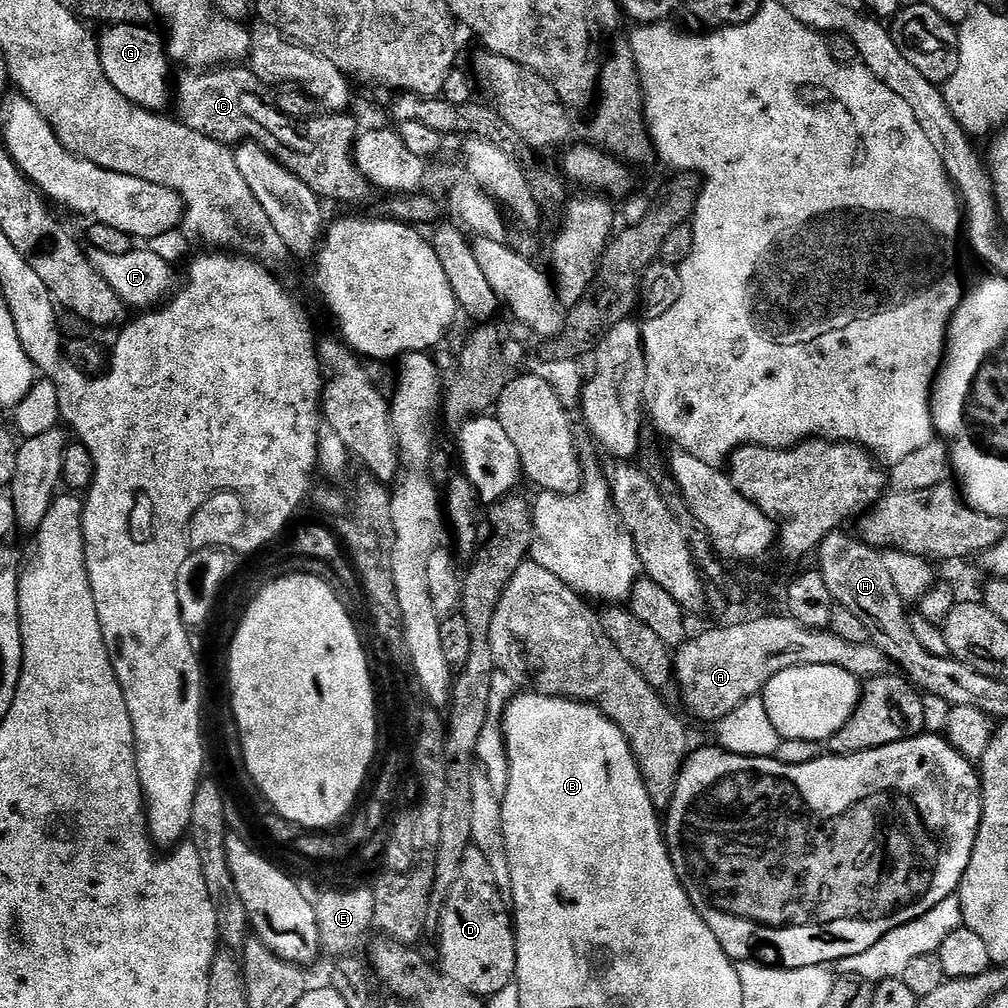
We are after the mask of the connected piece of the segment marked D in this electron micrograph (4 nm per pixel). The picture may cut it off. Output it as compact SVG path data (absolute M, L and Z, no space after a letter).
M474 846L466 850L462 874L438 921L439 967L446 976L466 986L476 996L489 998L516 979L516 929L505 893L500 891L486 854Z

